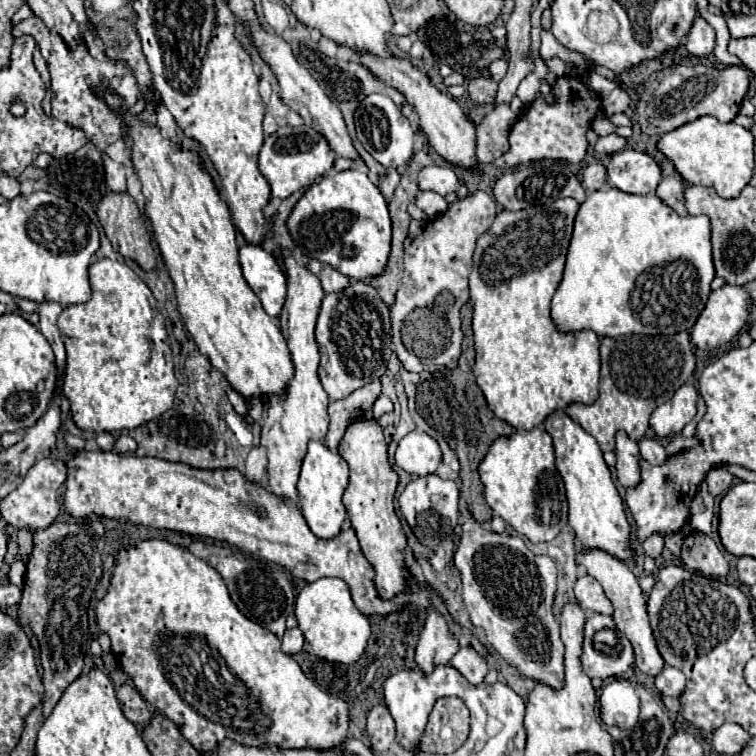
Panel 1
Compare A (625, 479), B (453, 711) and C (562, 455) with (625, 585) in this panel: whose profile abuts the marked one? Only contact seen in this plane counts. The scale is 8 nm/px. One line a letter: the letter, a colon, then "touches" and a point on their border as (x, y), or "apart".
A: apart
B: apart
C: touches (602, 550)

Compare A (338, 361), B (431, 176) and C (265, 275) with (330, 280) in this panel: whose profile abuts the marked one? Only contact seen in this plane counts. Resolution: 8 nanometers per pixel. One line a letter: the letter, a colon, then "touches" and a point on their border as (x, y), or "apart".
A: touches (340, 291)
B: apart
C: apart

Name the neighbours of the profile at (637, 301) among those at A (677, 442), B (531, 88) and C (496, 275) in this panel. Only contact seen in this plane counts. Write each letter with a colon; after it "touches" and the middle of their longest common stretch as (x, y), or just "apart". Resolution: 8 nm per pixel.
A: apart
B: apart
C: touches (560, 282)

